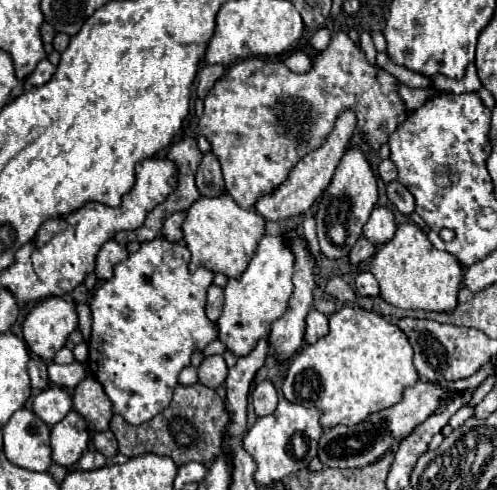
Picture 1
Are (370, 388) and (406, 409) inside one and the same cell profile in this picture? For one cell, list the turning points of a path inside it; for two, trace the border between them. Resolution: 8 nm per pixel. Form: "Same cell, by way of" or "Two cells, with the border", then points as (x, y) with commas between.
Two cells, with the border (356, 426), (359, 422), (368, 419), (371, 414), (380, 412), (400, 402), (403, 390), (409, 386), (414, 386), (420, 379)

